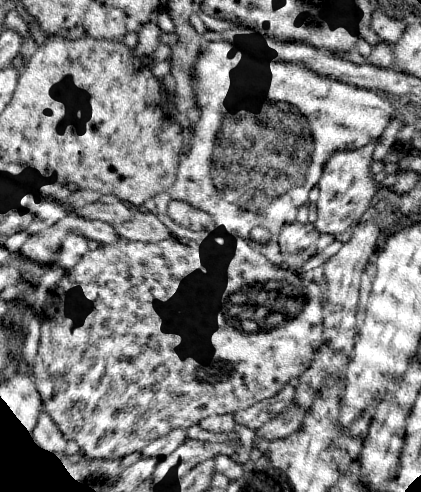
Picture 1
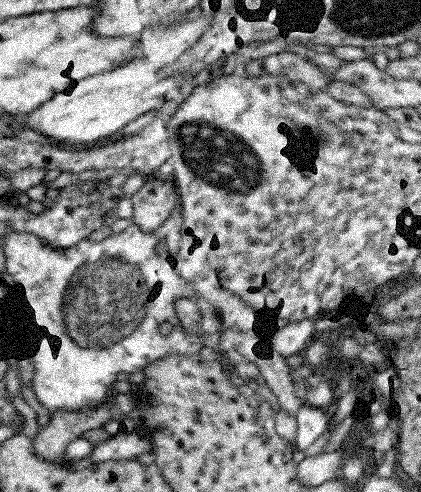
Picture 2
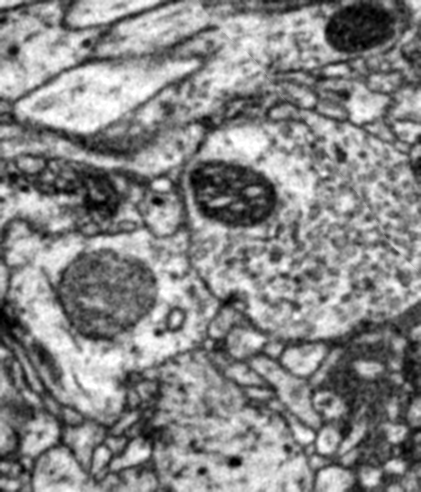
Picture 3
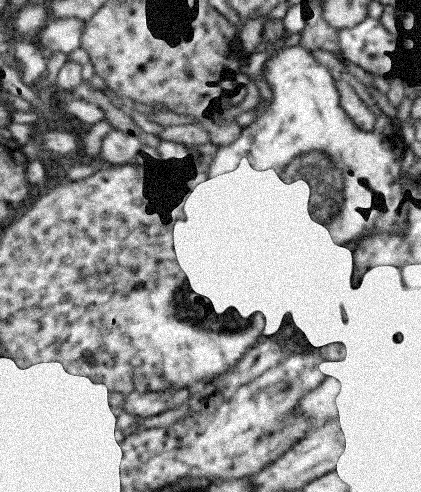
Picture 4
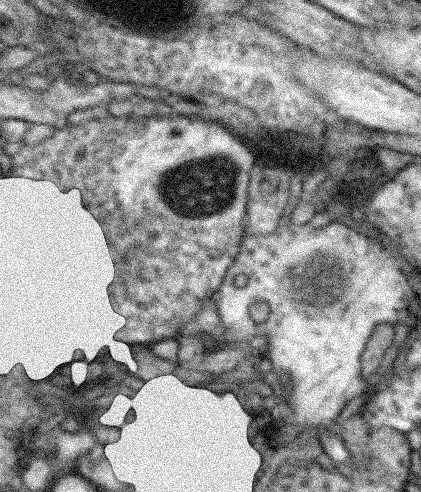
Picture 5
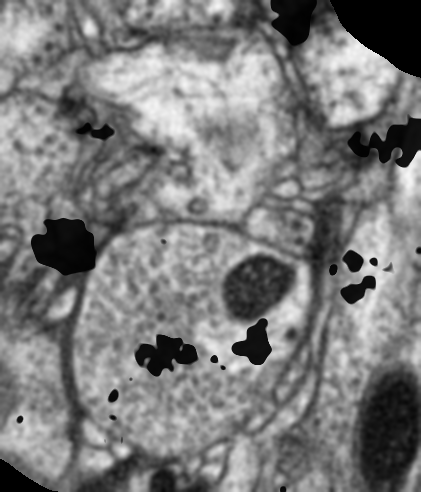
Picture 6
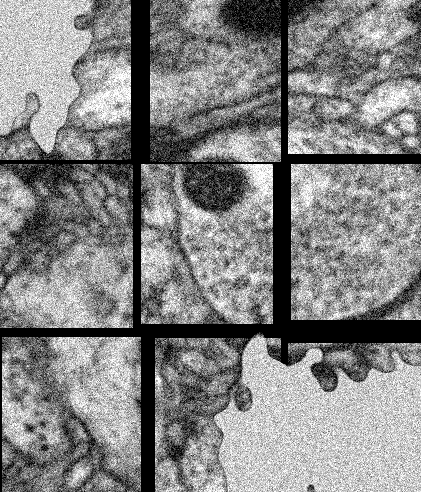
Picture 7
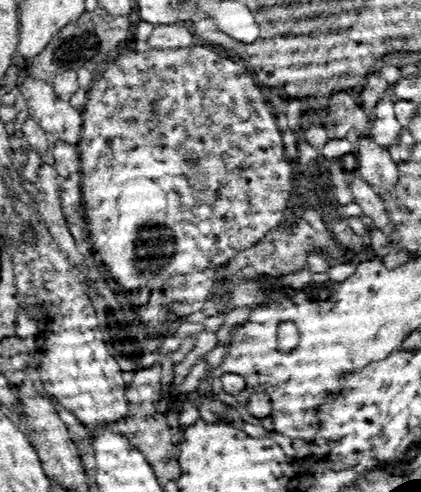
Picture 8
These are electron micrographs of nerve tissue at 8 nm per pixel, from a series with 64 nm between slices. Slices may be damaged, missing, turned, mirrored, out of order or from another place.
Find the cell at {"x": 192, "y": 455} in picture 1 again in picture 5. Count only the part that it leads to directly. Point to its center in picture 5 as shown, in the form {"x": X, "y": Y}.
{"x": 68, "y": 97}

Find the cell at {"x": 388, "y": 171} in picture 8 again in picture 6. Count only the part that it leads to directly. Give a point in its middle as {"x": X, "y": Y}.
{"x": 33, "y": 219}

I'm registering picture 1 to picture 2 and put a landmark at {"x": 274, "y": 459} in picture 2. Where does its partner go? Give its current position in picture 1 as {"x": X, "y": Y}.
{"x": 45, "y": 161}

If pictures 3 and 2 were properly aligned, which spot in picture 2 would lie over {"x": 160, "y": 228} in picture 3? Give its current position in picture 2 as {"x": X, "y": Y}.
{"x": 152, "y": 222}

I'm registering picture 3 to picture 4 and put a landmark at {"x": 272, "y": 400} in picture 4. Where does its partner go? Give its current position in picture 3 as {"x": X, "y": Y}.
{"x": 174, "y": 99}

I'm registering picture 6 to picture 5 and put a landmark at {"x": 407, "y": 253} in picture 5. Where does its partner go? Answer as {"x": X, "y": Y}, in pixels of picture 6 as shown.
{"x": 301, "y": 70}

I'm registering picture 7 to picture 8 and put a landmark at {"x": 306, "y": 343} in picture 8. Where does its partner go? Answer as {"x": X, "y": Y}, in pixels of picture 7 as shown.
{"x": 90, "y": 320}

